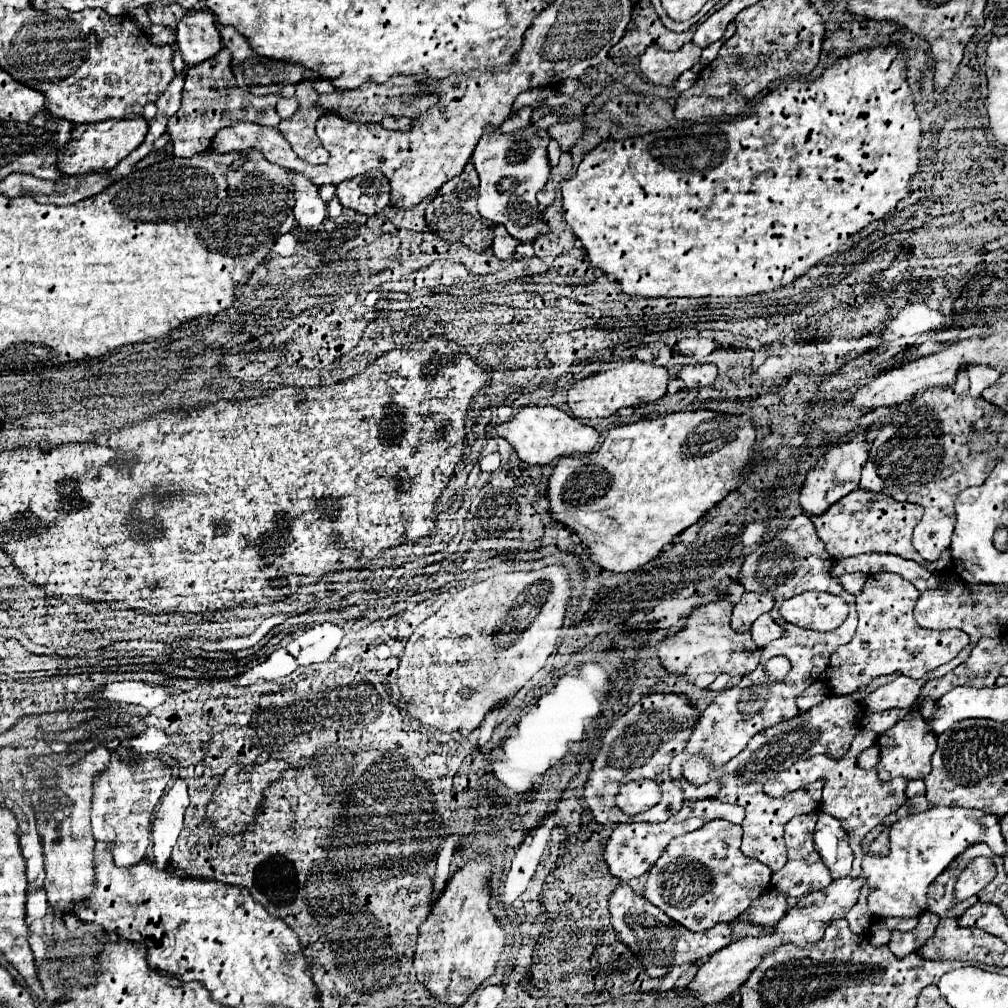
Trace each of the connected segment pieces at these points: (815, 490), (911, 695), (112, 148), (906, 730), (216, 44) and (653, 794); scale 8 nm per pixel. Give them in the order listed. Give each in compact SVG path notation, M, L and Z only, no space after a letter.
M858 434L850 442L832 446L824 454L824 458L806 476L804 488L800 492L800 506L802 506L804 514L810 516L810 518L816 518L816 516L824 514L834 502L838 502L840 498L850 494L852 490L856 490L858 484L860 484L860 472L862 472L866 460L868 460L868 450L866 450L864 434Z
M898 676L894 682L880 686L878 690L870 692L864 696L864 704L870 712L878 710L888 710L888 708L906 708L910 710L914 706L914 700L924 686L924 678L908 678L908 676Z
M144 116L124 118L124 120L102 120L94 124L76 124L72 130L72 142L60 154L58 168L64 170L66 176L86 174L88 170L112 170L118 166L122 158L126 158L132 150L136 150L146 136L148 122Z
M910 712L896 726L880 734L878 744L880 744L880 762L876 770L882 780L892 780L896 776L916 780L930 774L930 758L936 750L936 736L932 736L932 730L924 726L924 718L918 712Z
M190 10L174 28L178 48L182 52L182 60L188 66L200 64L212 58L220 48L220 32L214 24L214 16L210 10Z
M636 780L628 782L620 788L616 796L616 804L626 812L626 814L638 814L648 810L660 800L660 788L652 780Z

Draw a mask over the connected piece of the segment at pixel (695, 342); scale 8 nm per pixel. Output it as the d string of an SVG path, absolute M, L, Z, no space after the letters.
M684 338L680 340L678 344L678 352L684 354L684 356L694 356L694 358L706 358L714 348L716 348L716 342L710 340L710 338Z

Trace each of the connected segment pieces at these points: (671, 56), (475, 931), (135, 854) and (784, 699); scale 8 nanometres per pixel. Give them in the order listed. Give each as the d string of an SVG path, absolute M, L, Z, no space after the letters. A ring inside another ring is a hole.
M684 44L676 52L650 46L640 56L640 72L654 84L670 86L684 70L690 70L700 60L700 48L696 44Z
M478 856L468 860L444 886L438 900L432 904L426 922L420 926L414 952L414 970L416 978L436 996L440 1002L460 1006L488 976L496 972L496 964L506 950L506 932L504 924L490 912L490 894L492 894L492 856Z
M116 750L110 752L108 766L94 776L94 784L92 784L92 792L94 792L92 794L92 832L94 832L96 840L114 844L112 856L114 856L114 862L118 866L134 866L146 856L146 848L150 842L150 824L152 824L150 816L152 816L152 810L158 804L164 788L168 786L170 778L172 778L172 768L164 760L160 760L160 758L122 760L116 754Z
M782 626L785 633L782 638L772 640L764 650L762 650L762 658L758 668L752 674L746 674L738 686L724 690L718 698L738 698L738 702L744 704L752 704L752 708L756 708L756 726L754 730L764 730L770 728L782 720L790 720L794 718L800 710L796 706L796 698L816 680L818 674L824 672L824 668L830 662L830 656L836 652L838 646L848 644L850 638L854 636L856 628L836 628L830 632L814 632L814 630L804 630L804 628L789 628L790 626ZM782 654L788 656L788 660L792 662L792 670L788 672L788 676L782 682L770 682L764 676L764 664L768 662L768 658Z

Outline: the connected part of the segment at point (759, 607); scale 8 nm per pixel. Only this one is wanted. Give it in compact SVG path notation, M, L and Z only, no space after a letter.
M744 592L740 602L732 610L732 628L734 630L746 630L752 626L752 622L762 614L770 612L774 608L774 602L770 594L760 592Z

